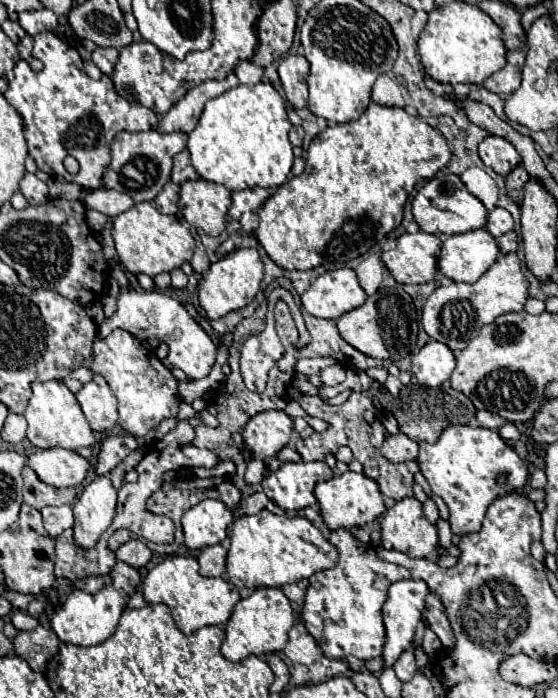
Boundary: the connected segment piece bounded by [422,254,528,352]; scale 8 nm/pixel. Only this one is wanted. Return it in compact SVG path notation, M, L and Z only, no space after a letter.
M516 254L498 256L490 270L486 270L474 284L450 282L438 286L424 304L422 326L430 338L446 344L452 352L460 352L476 338L482 326L508 312L522 312L528 298L528 282L522 274L522 266Z

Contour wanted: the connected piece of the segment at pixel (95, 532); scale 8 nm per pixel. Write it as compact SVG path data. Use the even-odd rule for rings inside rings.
M96 476L74 504L74 538L82 548L98 542L116 514L116 488L106 476Z

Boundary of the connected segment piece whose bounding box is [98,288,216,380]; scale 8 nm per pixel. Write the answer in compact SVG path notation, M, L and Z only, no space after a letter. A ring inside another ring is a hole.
M130 288L128 292L120 292L116 312L98 326L98 338L105 338L116 328L130 332L138 340L158 338L158 340L166 342L170 346L170 352L168 352L168 358L164 364L168 368L178 366L192 380L206 378L210 374L210 370L214 368L216 344L202 330L202 326L188 314L188 310L180 302L176 302L174 298L170 298L166 294L160 294L154 290L146 291L141 288Z

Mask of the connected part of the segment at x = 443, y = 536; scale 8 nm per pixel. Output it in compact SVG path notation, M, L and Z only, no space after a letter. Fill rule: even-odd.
M438 520L436 528L438 528L438 536L440 536L440 546L448 548L448 546L450 546L450 538L452 538L452 530L450 530L450 524L448 524L446 520Z

